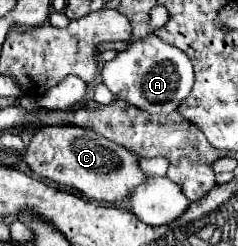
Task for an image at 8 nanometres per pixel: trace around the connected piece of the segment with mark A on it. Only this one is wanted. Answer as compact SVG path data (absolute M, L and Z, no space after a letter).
M151 33L129 43L125 51L119 51L115 59L107 61L103 65L101 79L117 99L123 99L147 113L171 113L191 93L193 67L181 49L161 41Z

